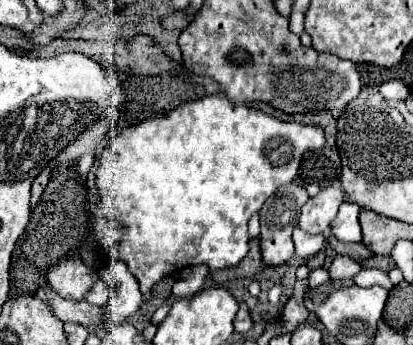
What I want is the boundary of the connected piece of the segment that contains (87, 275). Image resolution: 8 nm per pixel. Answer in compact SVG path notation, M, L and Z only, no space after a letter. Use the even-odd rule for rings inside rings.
M77 258L77 260L61 260L57 268L49 270L47 280L61 298L81 302L91 292L95 274Z

